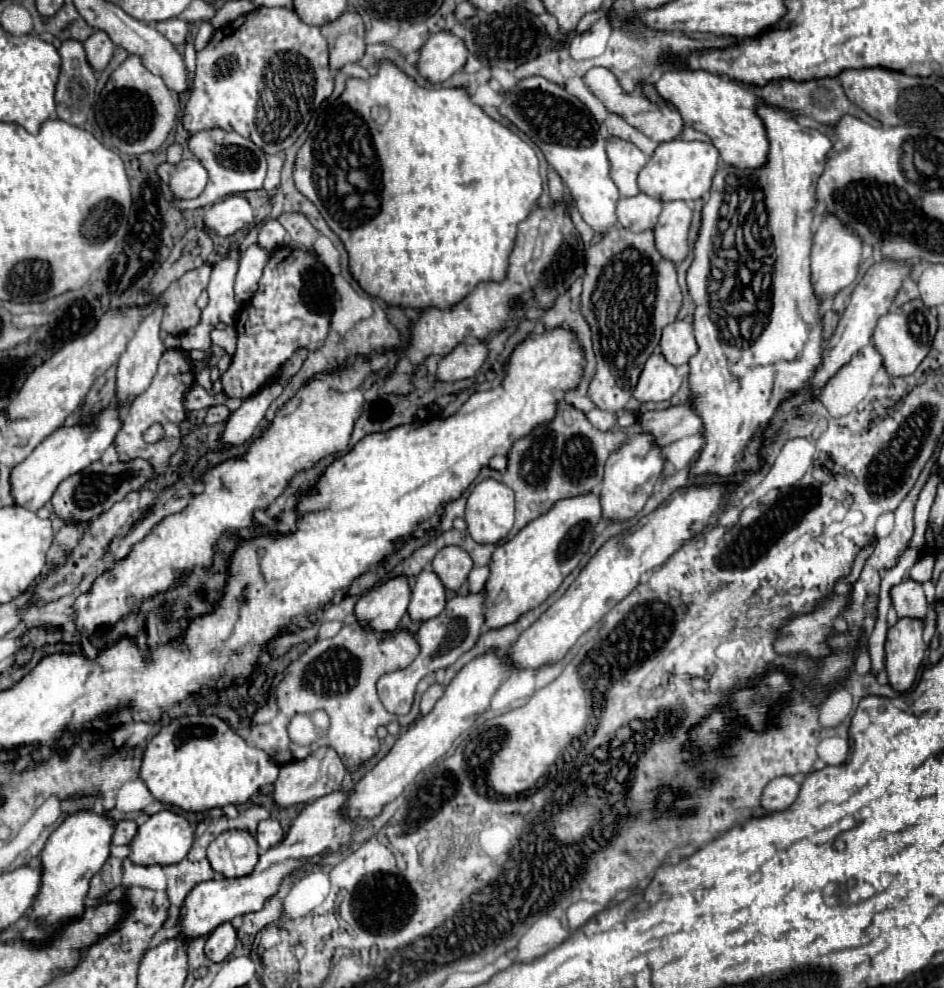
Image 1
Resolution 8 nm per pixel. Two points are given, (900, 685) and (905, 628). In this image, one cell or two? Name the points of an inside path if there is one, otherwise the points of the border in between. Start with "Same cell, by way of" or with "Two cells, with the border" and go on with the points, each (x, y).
Same cell, by way of (910, 674)

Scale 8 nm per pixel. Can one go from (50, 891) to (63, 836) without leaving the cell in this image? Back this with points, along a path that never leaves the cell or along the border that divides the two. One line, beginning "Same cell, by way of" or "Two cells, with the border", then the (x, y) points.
Same cell, by way of (52, 895), (66, 865)

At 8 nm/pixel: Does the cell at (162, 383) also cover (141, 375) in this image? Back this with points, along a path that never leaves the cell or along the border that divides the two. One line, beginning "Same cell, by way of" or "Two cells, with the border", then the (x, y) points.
Two cells, with the border (122, 409), (128, 408), (132, 401), (150, 386), (154, 375), (157, 373), (160, 359), (167, 349)

